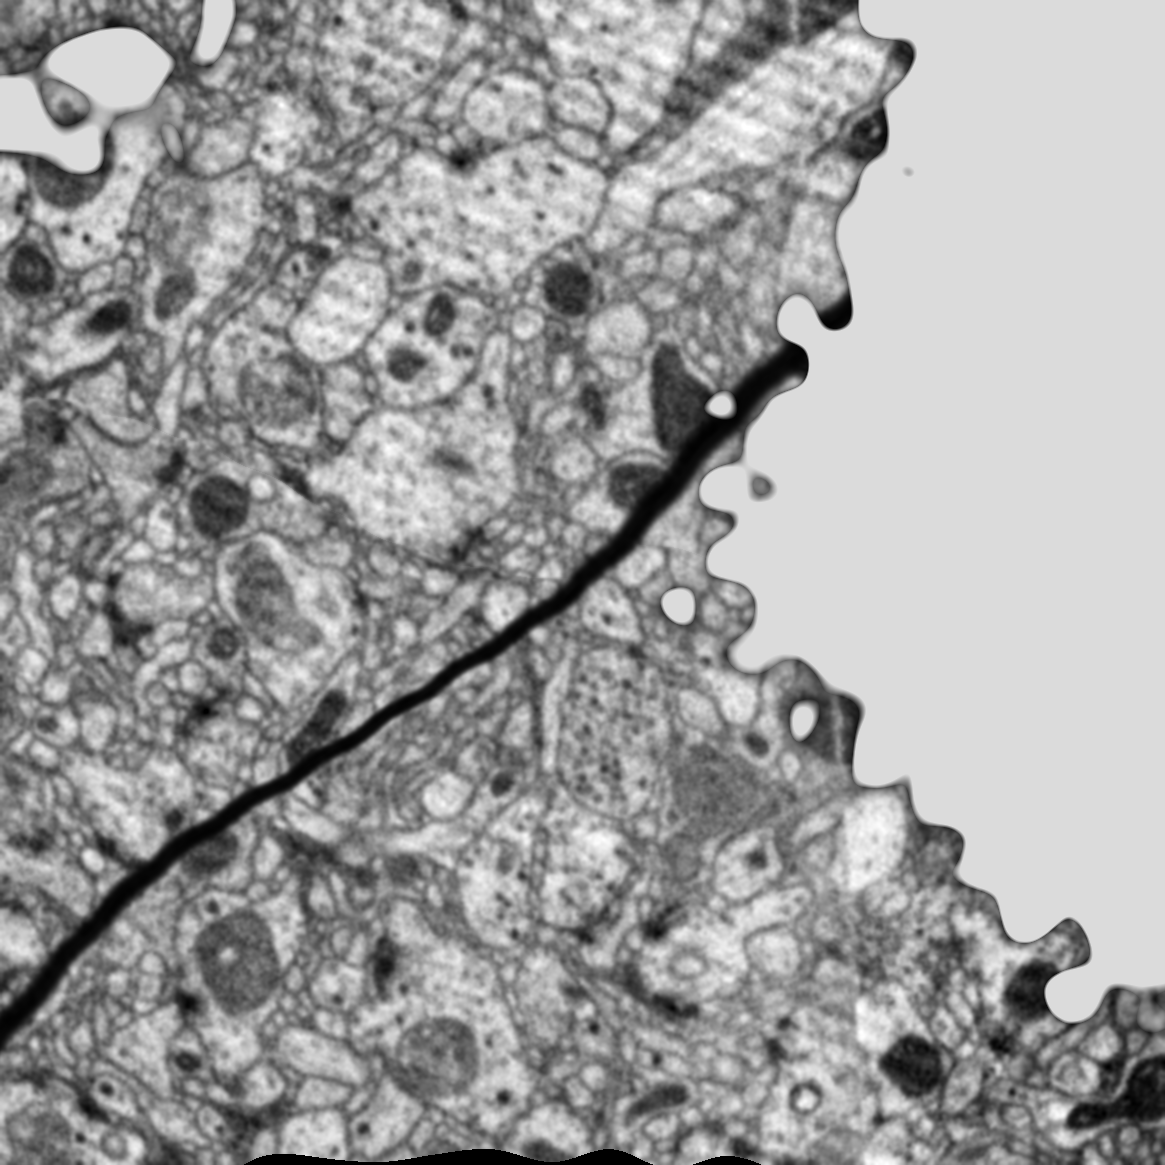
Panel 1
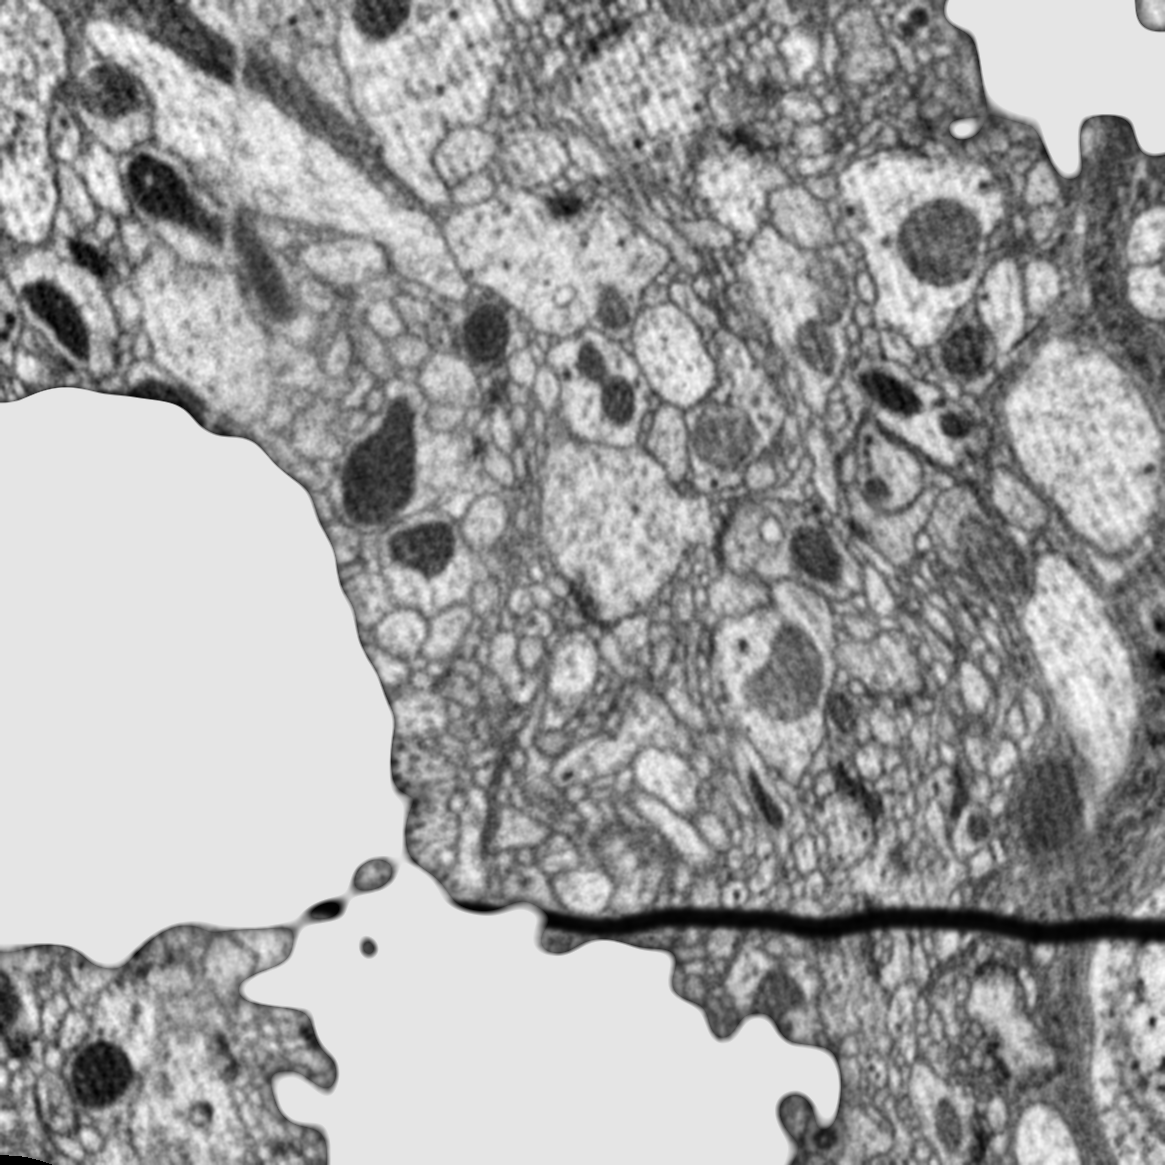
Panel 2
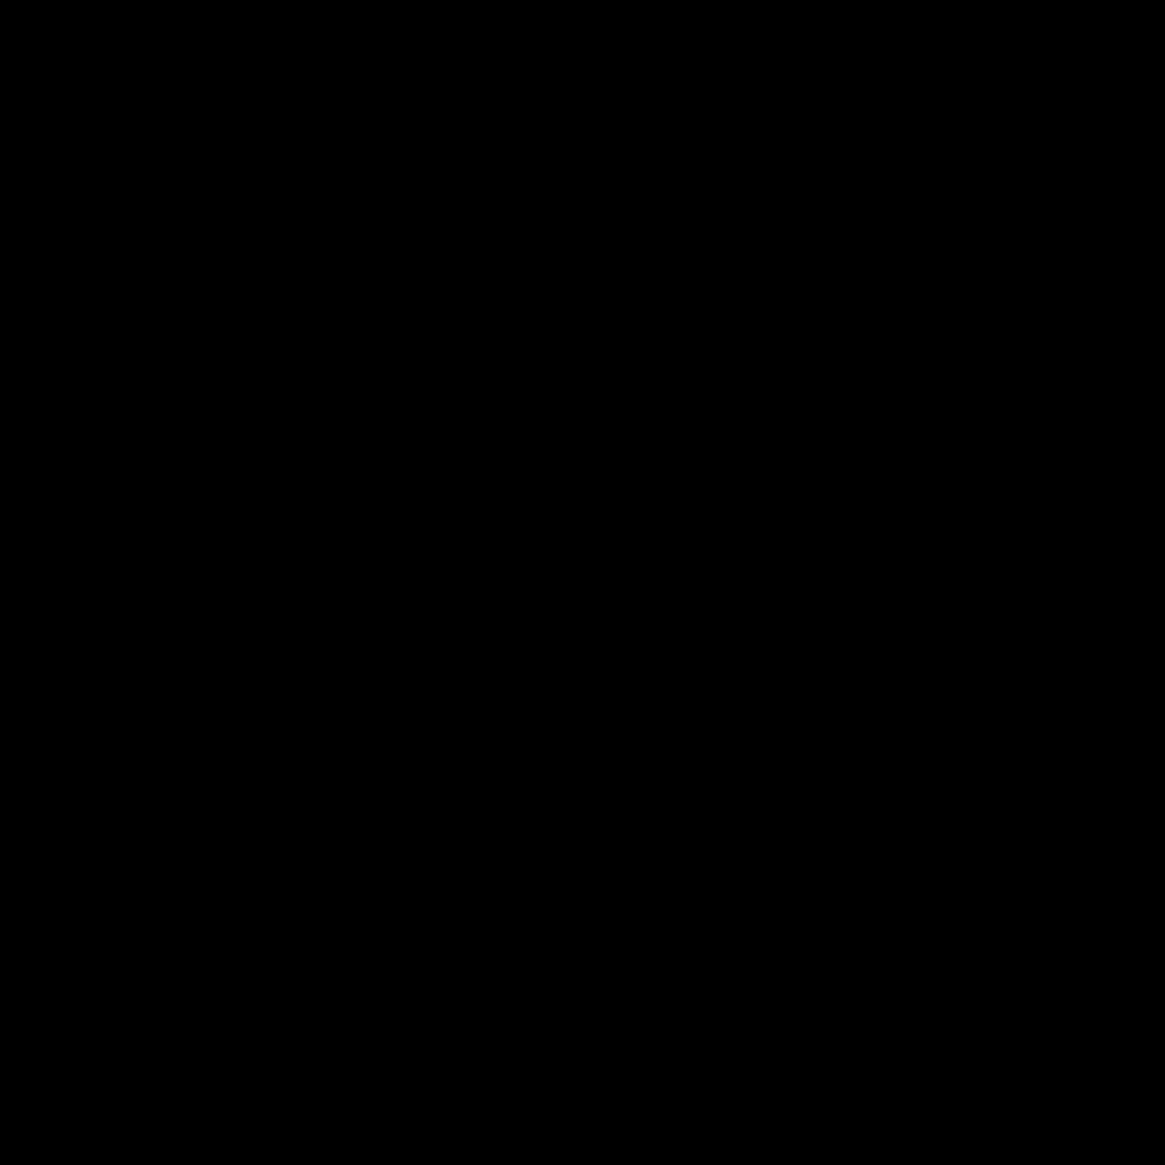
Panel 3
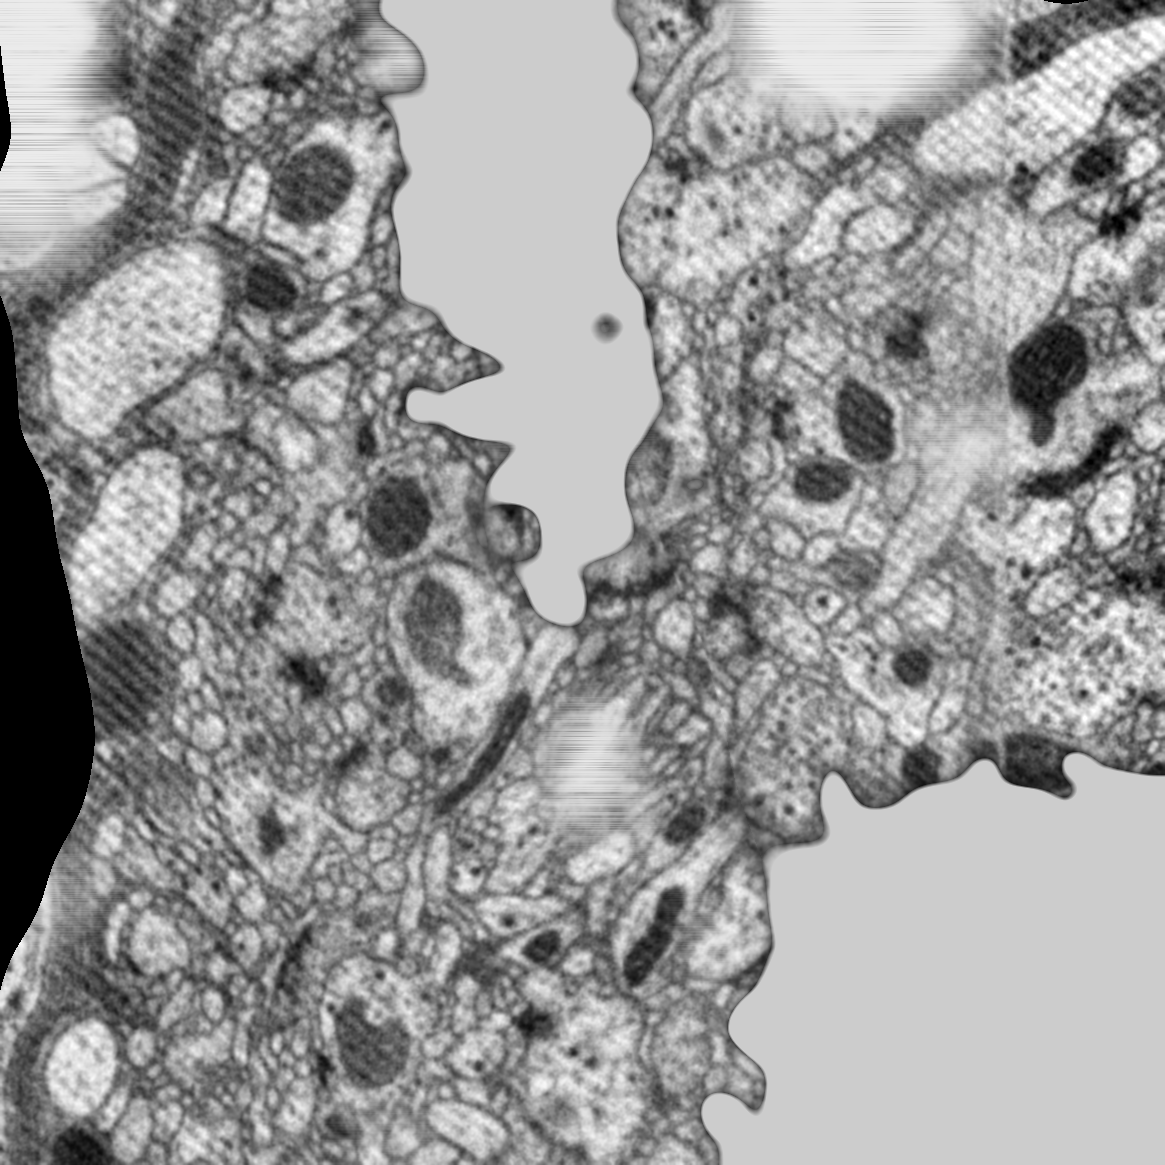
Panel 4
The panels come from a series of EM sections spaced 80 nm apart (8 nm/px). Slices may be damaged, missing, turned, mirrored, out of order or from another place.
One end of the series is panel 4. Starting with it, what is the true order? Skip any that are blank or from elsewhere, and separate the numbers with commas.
4, 1, 2

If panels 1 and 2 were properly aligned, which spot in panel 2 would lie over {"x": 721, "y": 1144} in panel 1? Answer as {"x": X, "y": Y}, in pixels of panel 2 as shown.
{"x": 275, "y": 1164}

